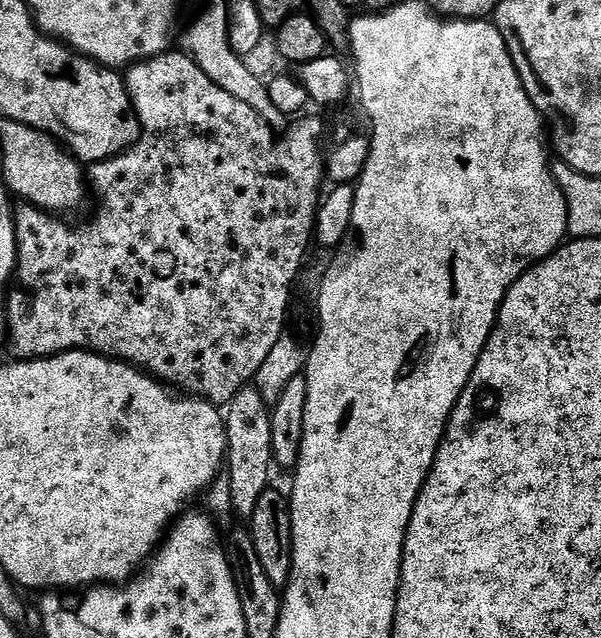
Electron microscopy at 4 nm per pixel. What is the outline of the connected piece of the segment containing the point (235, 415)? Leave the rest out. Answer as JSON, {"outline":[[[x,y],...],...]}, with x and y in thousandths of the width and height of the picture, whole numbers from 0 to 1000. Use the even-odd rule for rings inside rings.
{"outline":[[[421,603],[406,605],[379,630],[374,641],[378,715],[374,737],[381,741],[384,785],[389,806],[414,813],[426,799],[428,785],[449,762],[453,729],[453,666],[449,639]]]}

